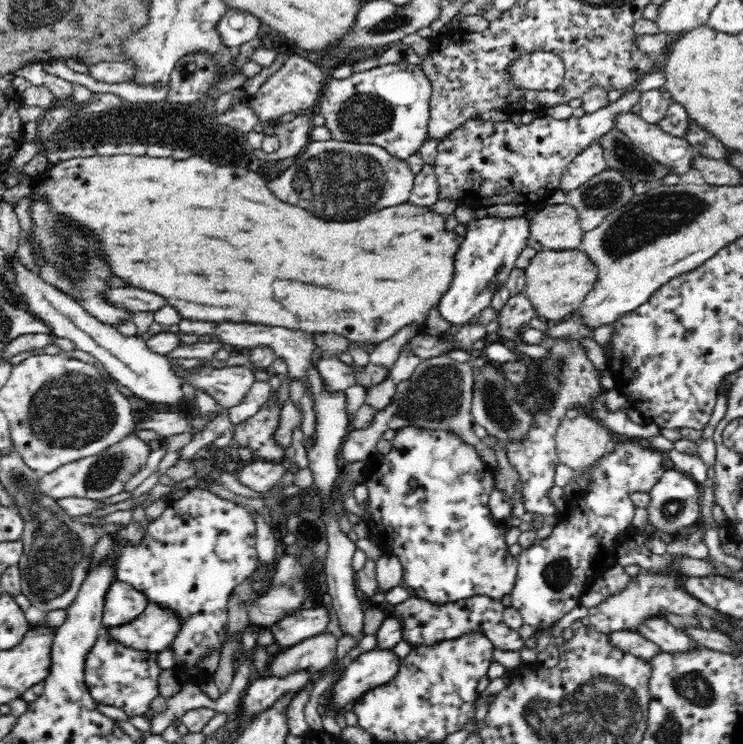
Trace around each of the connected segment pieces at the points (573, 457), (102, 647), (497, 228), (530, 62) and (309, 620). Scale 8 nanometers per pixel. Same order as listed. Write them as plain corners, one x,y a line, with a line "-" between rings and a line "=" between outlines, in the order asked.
587,413
576,418
564,416
556,426
555,447
559,462
573,469
593,466
614,443
612,431
=
103,635
99,637
85,666
85,677
92,698
96,703
122,708
130,717
146,713
150,700
158,692
157,678
161,670
156,666
157,655
122,648
105,640
=
526,216
512,219
486,217
466,222
466,235
454,254
454,272
448,290
442,292
436,310
438,317
446,321
450,328
468,324
484,308
490,306
492,296
498,288
507,283
520,253
527,247
530,238
530,222
=
551,52
524,55
511,68
518,86
537,91
556,90
564,78
564,63
=
304,605
293,614
270,626
276,643
282,648
302,643
311,636
324,633
329,624
329,612
325,607

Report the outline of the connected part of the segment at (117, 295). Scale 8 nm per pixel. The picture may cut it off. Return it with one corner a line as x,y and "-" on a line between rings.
128,286
109,287
98,292
98,297
104,299
108,305
124,311
124,313
154,312
164,306
164,299
152,292
144,292
138,288

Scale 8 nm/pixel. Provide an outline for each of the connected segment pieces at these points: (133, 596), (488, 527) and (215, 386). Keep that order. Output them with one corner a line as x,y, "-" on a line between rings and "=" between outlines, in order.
113,582
104,598
103,624
119,626
135,620
149,603
130,584
=
410,425
394,428
394,430
396,435
391,440
392,450
385,455
374,454
364,466
361,480
369,490
370,506
373,514
370,522
372,522
371,525
375,535
382,550
387,555
397,556
401,560
404,567
404,585
413,589
416,595
426,600
431,600
432,603
437,603
438,605
459,602
459,600
468,599
475,595
485,595
499,601
505,596
511,595
515,588
516,576
519,575
519,568
517,557
513,557
508,551
504,533
494,525
496,519
492,516
487,503
489,494
494,489
494,470
482,462
482,458
478,455
474,445
462,440
458,432
431,430
=
200,365
193,368
176,368
172,373
177,377
181,388
190,384
193,390
209,394
229,409
240,404
251,385
255,382
253,371
240,366
215,368

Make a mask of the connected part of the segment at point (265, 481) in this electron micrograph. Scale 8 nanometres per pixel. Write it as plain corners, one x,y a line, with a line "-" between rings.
255,459
245,463
236,477
242,486
248,486
258,492
271,490
282,478
286,464

